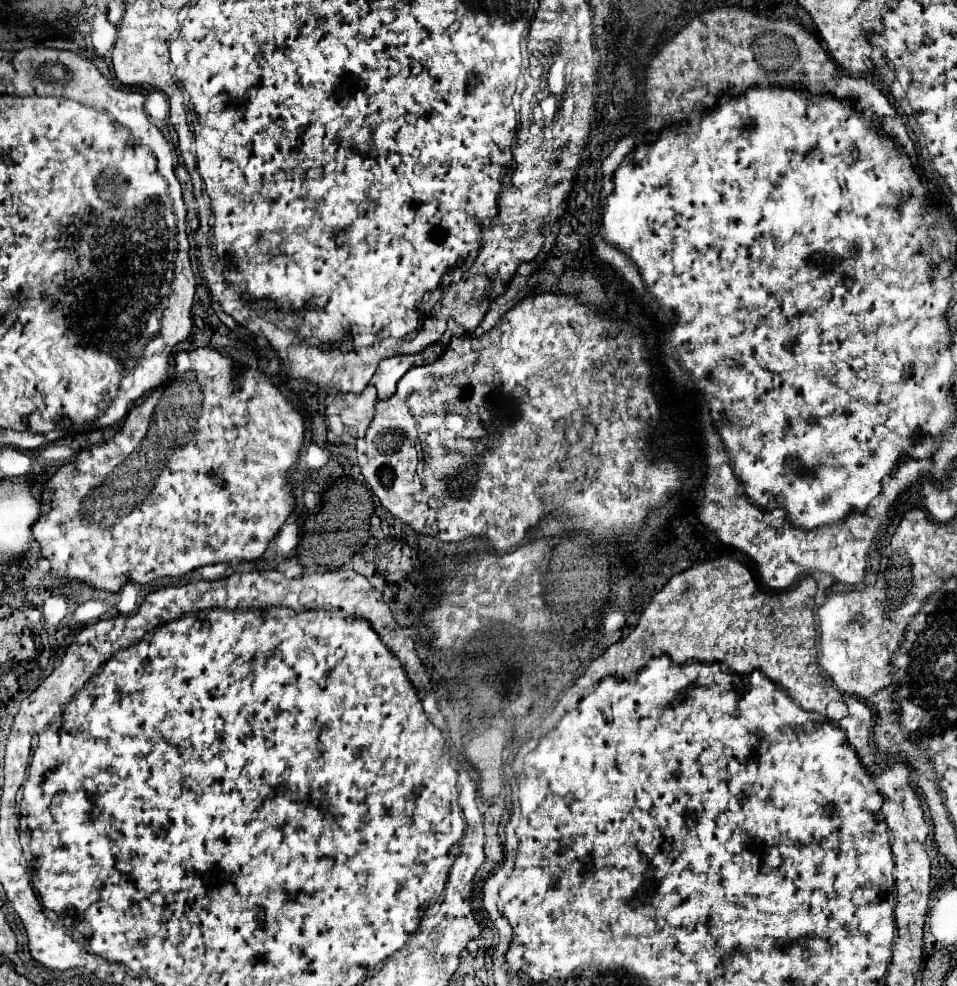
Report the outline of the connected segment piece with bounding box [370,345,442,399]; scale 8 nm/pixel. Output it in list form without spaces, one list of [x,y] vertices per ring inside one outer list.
[[[432,345],[426,347],[420,353],[412,353],[412,355],[394,355],[388,359],[382,359],[374,377],[372,377],[372,385],[378,389],[378,399],[388,399],[394,391],[396,391],[396,383],[400,381],[400,377],[414,365],[422,365],[422,363],[430,363],[434,359],[438,359],[442,353],[440,345]]]

